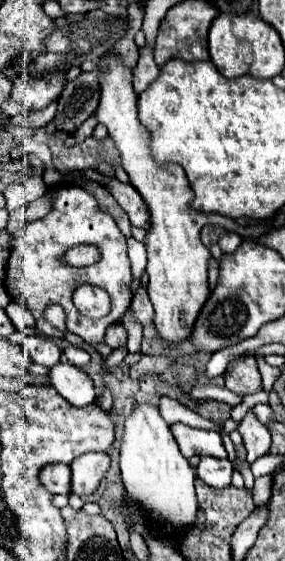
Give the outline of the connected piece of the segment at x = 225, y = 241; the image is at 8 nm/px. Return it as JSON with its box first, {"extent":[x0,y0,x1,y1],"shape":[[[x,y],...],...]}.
{"extent":[218,232,241,254],"shape":[[[233,232],[225,233],[218,241],[218,245],[225,254],[233,253],[241,243],[241,237]]]}

